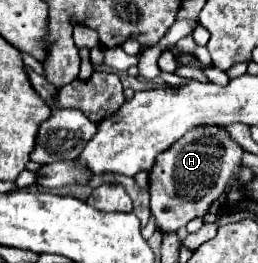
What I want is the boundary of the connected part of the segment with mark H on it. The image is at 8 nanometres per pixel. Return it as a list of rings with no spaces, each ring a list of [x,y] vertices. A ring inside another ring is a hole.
[[[208,124],[196,126],[174,142],[168,150],[158,154],[154,166],[150,168],[150,210],[156,224],[164,232],[176,232],[194,218],[204,218],[214,202],[226,192],[230,178],[242,166],[242,146],[230,138],[224,126]],[[178,194],[202,194],[198,200],[186,200]]]

